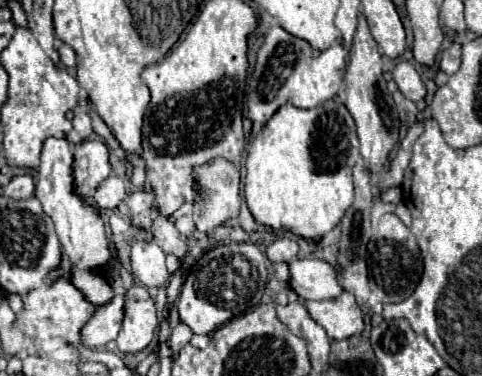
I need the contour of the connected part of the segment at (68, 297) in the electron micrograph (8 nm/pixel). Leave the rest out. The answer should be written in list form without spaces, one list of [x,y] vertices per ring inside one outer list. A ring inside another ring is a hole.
[[[58,279],[50,287],[34,289],[32,293],[26,293],[22,301],[24,301],[24,309],[18,315],[18,323],[22,325],[26,335],[30,335],[32,331],[36,339],[36,331],[42,331],[42,333],[48,331],[50,337],[62,337],[70,345],[80,343],[80,325],[86,325],[86,321],[96,311],[92,309],[92,305],[88,305],[88,301],[84,301],[84,297],[80,297],[80,291],[68,279]]]

